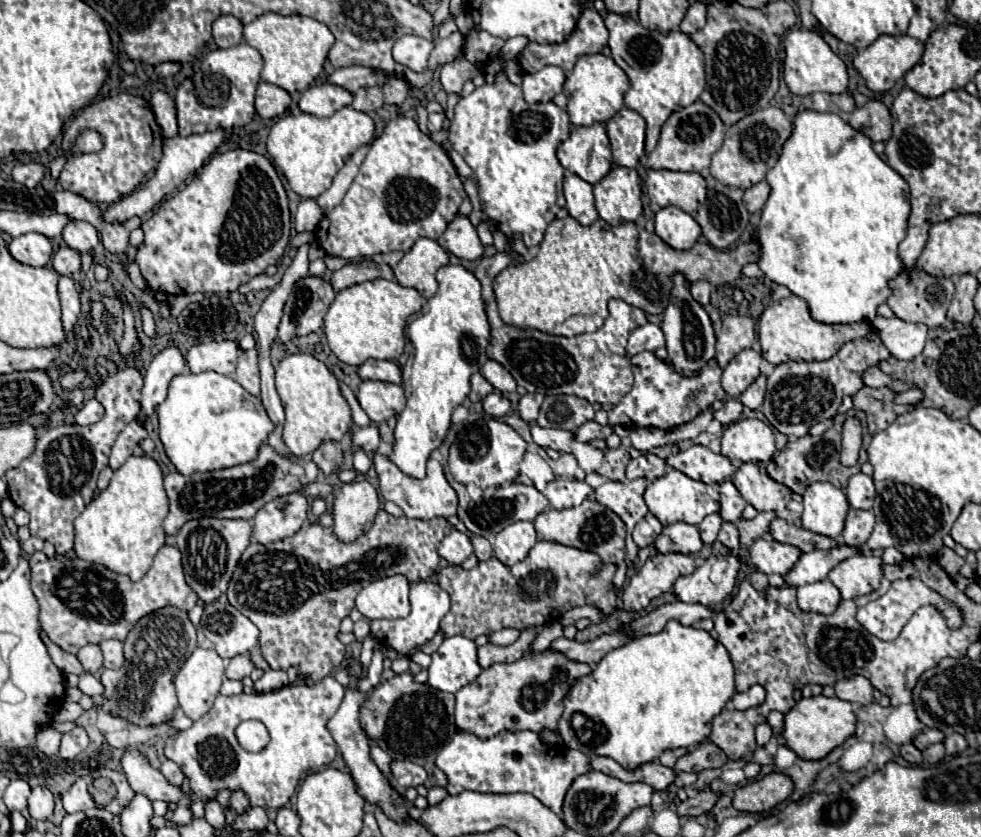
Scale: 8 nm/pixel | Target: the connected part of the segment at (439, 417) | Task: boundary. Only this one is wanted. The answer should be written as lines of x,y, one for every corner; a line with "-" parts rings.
447,264
437,270
437,282
437,294
431,300
427,300
427,304
417,314
413,314
407,324
405,352
409,358
403,366
403,388
407,406
397,416
395,446
391,452
391,460
401,468
401,472
415,478
425,476
425,464
429,460
429,454
443,442
449,430
453,410
459,404
463,404
463,400
469,396
469,376
473,372
479,372
481,366
489,360
485,354
489,346
489,320
485,312
485,300
481,296
481,284
475,278
473,270
467,270
461,264

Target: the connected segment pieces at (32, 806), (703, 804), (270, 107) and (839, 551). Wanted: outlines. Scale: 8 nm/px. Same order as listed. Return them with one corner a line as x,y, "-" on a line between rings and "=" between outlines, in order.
35,786
29,796
29,814
35,820
47,820
53,814
53,806
53,794
43,786
=
701,790
697,796
683,800
677,806
677,814
679,816
701,816
701,814
707,814
707,812
711,812
711,808
717,802
717,798
719,798
719,794
715,794
711,790
=
259,82
257,94
255,94
255,110
261,118
283,116
289,104
291,104
291,96
283,88
275,84
=
839,546
839,548
831,548
831,550
813,550
809,554
801,554
797,566
793,566
785,578
783,578
783,586
805,586
817,580
825,580
827,572
831,568
835,568
835,564
839,564
839,560
847,558
847,556
855,556
857,550
853,546

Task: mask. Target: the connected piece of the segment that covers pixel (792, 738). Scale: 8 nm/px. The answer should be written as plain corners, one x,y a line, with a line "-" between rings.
817,696
817,698
801,698
791,712
785,716
785,728
783,728
783,738
787,746
801,758
805,760
821,760
825,758
833,748
841,746
849,736
855,734
855,712
853,704
847,700
839,698
827,698
827,696

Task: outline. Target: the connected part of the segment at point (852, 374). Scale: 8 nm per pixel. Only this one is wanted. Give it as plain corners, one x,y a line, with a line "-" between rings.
875,332
875,340
859,338
847,342
833,358
823,362
785,362
775,366
767,378
767,394
761,406
765,418
785,436
805,436
809,428
825,418
833,418
847,394
855,394
863,386
863,372
879,360
887,360
889,352

